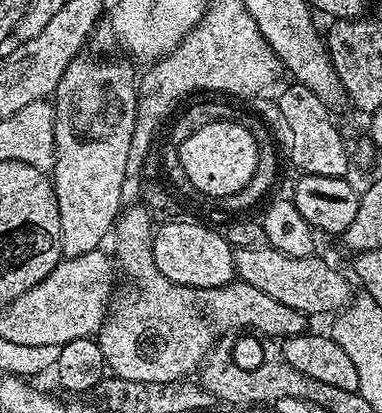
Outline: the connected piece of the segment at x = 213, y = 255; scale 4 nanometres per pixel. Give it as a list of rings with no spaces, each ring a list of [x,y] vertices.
[[[171,221],[163,223],[155,230],[152,253],[154,264],[168,281],[196,289],[224,287],[235,282],[234,253],[225,234],[221,230],[213,231],[202,223],[182,223]]]

